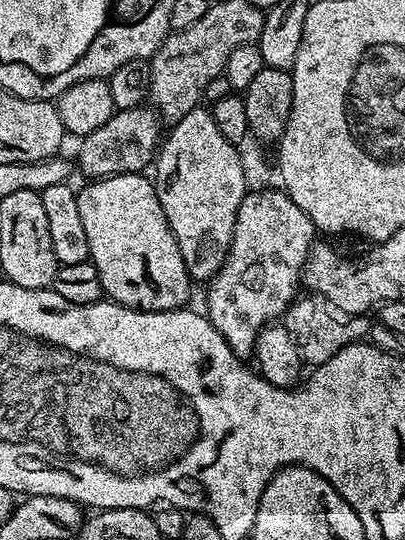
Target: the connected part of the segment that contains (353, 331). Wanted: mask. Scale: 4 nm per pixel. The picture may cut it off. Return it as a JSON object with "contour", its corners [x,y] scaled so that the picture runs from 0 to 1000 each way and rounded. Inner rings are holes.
{"contour":[[[758,544],[736,550],[711,567],[696,594],[728,630],[743,667],[778,680],[795,670],[810,670],[825,656],[854,641],[896,630],[916,615],[919,591],[914,589],[911,581],[847,576],[844,569],[790,544]]]}

